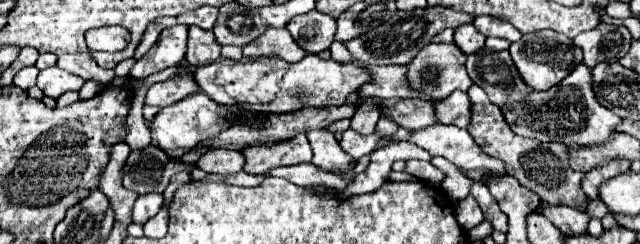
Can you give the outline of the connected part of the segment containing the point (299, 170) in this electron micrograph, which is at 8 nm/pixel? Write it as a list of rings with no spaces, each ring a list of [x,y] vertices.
[[[311,162],[301,163],[293,166],[281,166],[270,169],[266,175],[274,175],[274,177],[284,177],[288,179],[290,183],[296,183],[296,185],[304,185],[304,187],[314,187],[314,185],[324,185],[324,187],[330,187],[330,189],[338,189],[338,191],[344,191],[346,185],[350,187],[354,177],[346,179],[342,175],[336,175],[332,171],[324,171]]]

